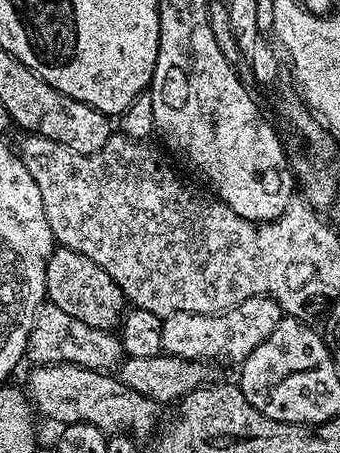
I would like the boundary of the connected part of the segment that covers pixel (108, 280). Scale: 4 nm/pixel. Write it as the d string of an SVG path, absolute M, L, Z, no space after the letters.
M54 247L47 262L45 294L48 303L59 306L63 314L71 314L71 318L79 318L79 322L87 322L92 328L116 329L127 311L125 295L115 278L103 266L70 248Z

